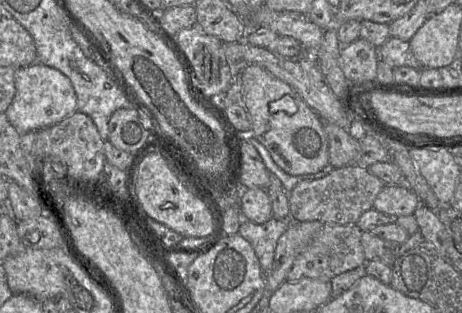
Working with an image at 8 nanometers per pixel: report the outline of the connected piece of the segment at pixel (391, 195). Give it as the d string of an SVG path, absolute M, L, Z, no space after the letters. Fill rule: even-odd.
M385 184L377 194L373 208L389 215L411 215L421 204L406 184Z

